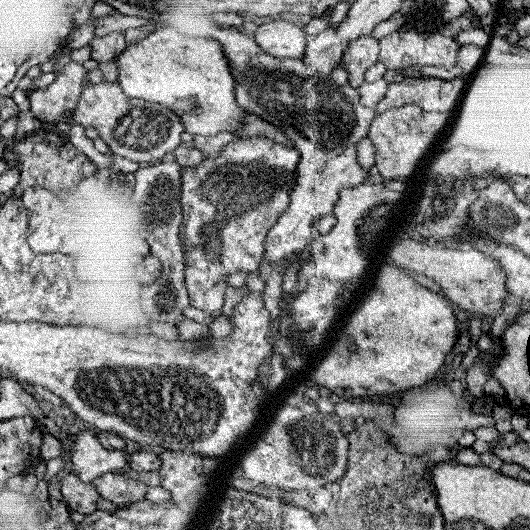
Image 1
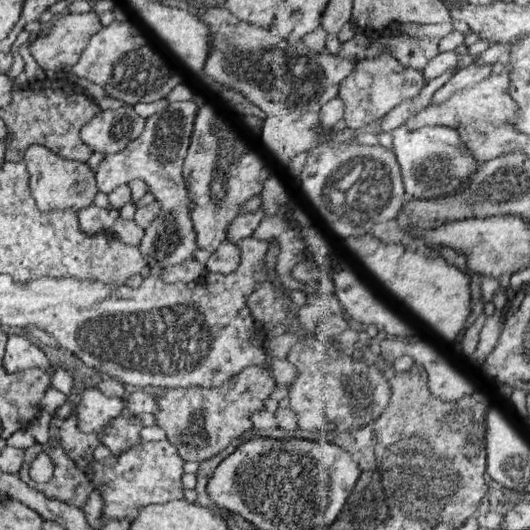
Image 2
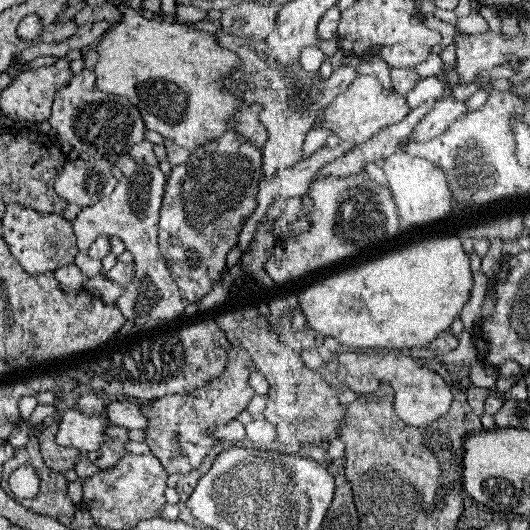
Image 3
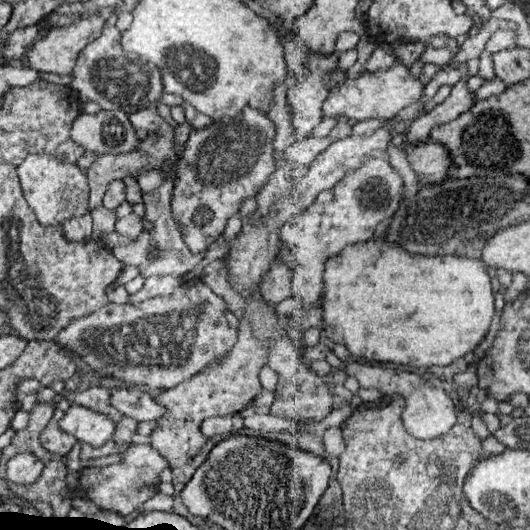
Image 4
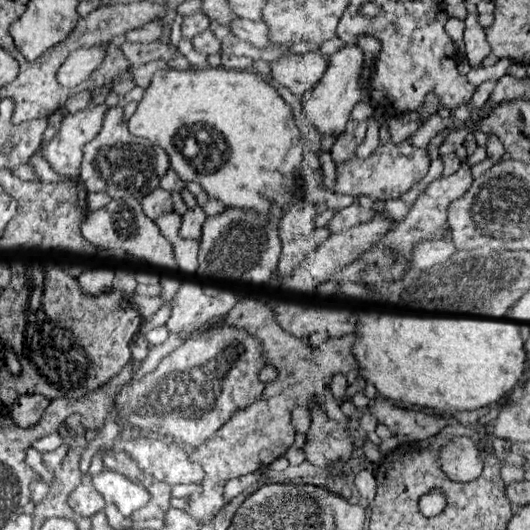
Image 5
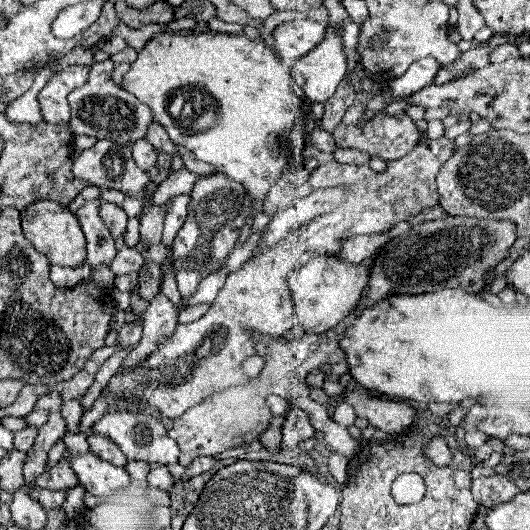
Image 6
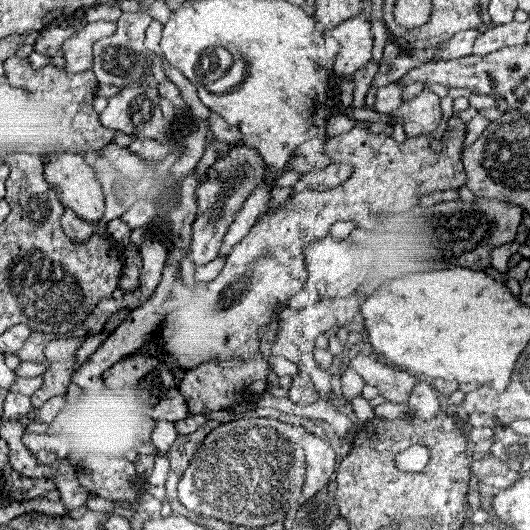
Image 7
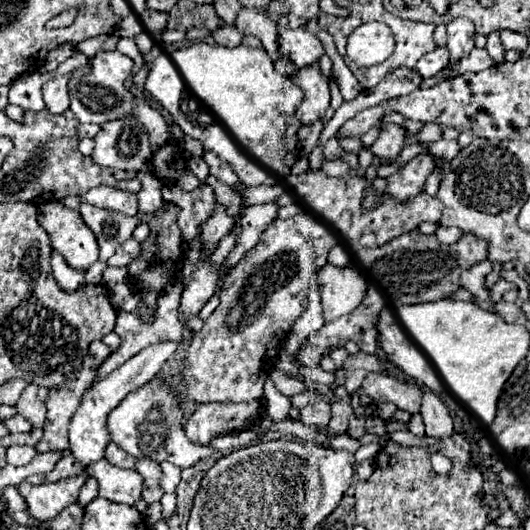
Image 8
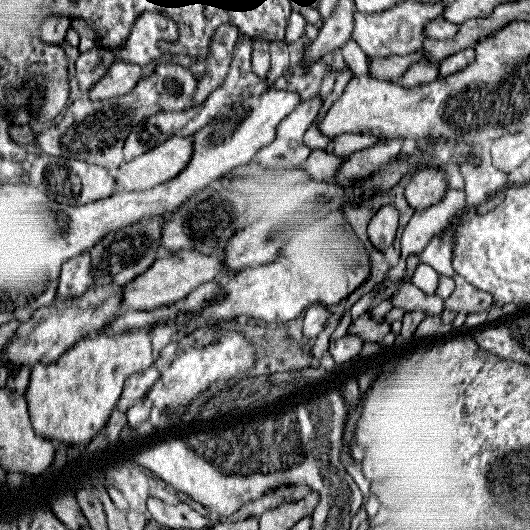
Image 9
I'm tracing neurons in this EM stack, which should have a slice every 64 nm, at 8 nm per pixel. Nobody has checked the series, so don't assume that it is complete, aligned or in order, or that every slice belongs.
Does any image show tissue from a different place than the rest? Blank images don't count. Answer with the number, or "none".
9

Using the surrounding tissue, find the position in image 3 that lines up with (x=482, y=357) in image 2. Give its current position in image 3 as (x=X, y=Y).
(x=483, y=326)

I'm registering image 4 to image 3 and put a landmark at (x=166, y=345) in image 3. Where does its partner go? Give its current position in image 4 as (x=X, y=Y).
(x=176, y=339)

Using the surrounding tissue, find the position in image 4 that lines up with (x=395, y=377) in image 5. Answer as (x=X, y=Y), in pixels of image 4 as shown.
(x=370, y=335)

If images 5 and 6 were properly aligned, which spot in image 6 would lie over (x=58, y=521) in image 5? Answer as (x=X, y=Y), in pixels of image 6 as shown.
(x=29, y=499)

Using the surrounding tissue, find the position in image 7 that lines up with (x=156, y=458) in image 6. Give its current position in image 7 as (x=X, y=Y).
(x=158, y=413)

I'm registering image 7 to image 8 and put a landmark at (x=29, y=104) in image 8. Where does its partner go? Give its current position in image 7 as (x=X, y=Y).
(x=49, y=57)

